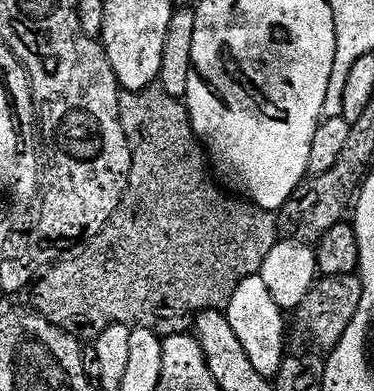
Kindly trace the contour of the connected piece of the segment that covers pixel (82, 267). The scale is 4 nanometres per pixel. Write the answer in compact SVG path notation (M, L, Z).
M152 86L140 92L120 91L119 121L125 130L125 138L131 147L131 173L127 179L125 194L121 198L117 209L114 210L112 217L109 218L109 222L105 222L101 234L97 234L97 238L87 241L83 251L71 260L58 261L50 265L40 275L44 276L35 284L35 305L33 305L33 308L38 315L43 316L50 324L65 330L69 335L83 342L95 341L106 328L114 324L124 324L132 329L153 330L161 338L164 336L182 336L194 329L195 318L203 312L226 309L227 304L237 290L237 286L241 286L241 282L245 282L245 278L253 278L262 273L265 258L269 258L269 250L273 250L273 246L278 244L281 239L279 221L276 213L252 204L246 198L236 198L220 187L213 175L209 157L193 130L186 103L180 97L170 96L164 88L158 86Z

